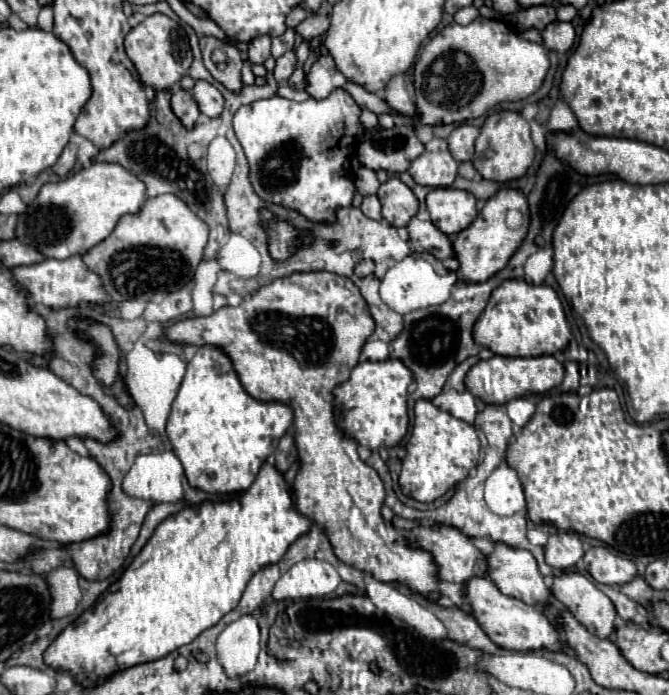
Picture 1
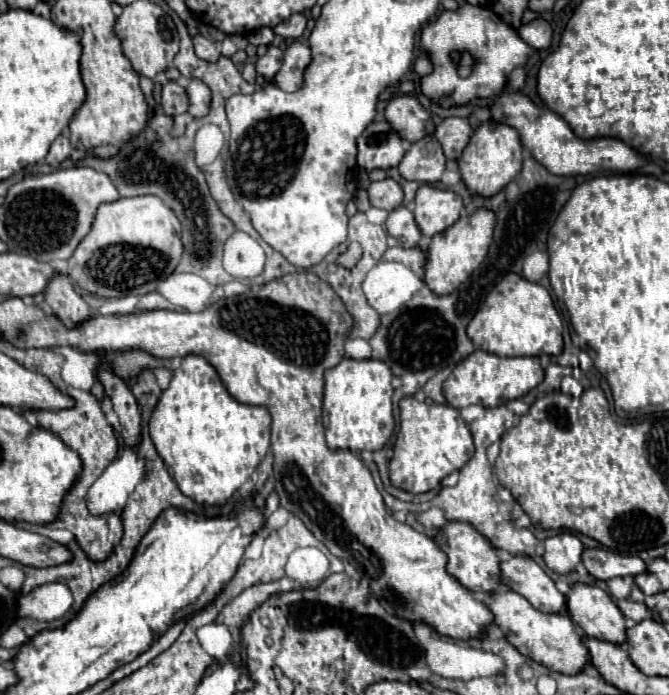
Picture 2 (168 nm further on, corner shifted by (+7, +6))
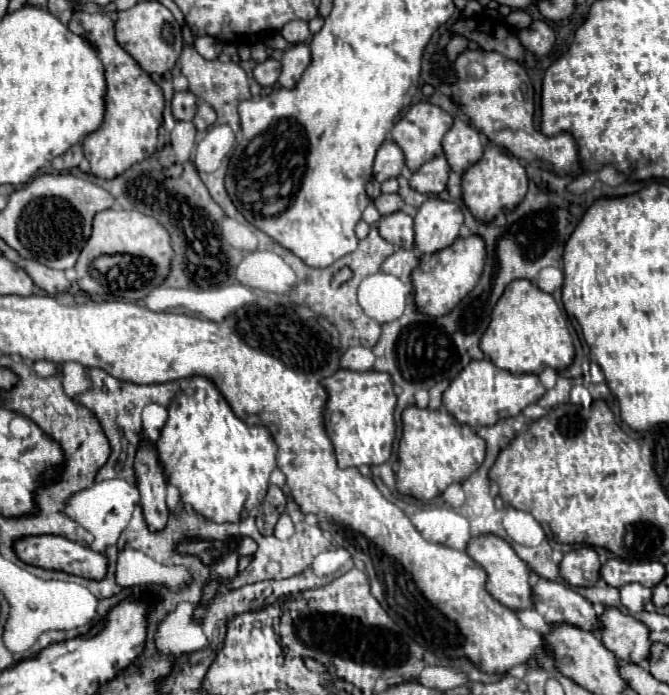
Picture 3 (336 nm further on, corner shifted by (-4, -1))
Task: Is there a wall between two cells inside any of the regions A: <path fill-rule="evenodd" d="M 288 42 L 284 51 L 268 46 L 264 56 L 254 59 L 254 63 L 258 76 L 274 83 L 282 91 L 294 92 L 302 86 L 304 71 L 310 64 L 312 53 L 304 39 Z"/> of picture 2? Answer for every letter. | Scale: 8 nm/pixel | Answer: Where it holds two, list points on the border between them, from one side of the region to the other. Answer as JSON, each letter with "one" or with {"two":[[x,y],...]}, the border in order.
{"A":{"two":[[283,51],[281,65],[270,79],[271,81]]}}

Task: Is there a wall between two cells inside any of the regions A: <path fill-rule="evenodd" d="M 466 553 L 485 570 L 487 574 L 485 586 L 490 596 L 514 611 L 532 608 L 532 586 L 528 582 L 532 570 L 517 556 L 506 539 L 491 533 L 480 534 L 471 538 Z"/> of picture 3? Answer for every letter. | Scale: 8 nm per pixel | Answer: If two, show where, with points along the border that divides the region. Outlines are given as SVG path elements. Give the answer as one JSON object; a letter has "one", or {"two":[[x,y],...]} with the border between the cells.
{"A":"one"}

